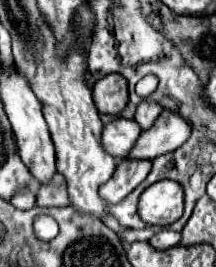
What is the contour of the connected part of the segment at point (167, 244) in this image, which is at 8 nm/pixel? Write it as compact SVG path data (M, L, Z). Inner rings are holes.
M162 229L160 232L154 235L149 243L156 250L166 250L177 245L181 240L181 233L172 231L170 229Z

